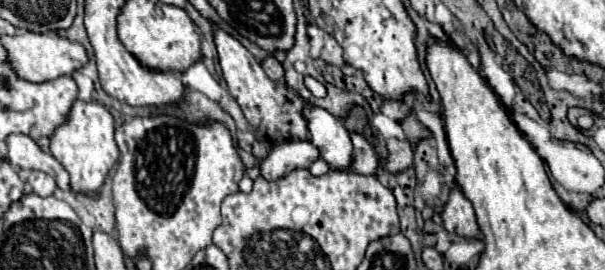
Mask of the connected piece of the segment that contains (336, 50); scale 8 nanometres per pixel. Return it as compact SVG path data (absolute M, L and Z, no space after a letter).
M324 33L324 49L322 49L322 59L334 67L338 67L344 75L356 75L356 69L348 65L342 59L342 47L336 43L336 39L328 33Z

